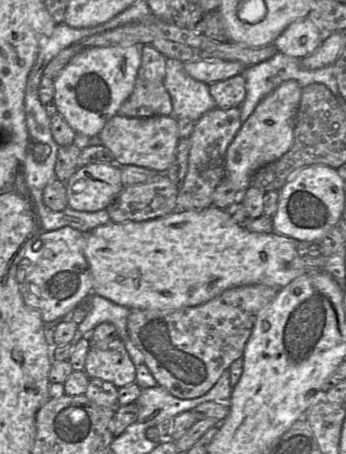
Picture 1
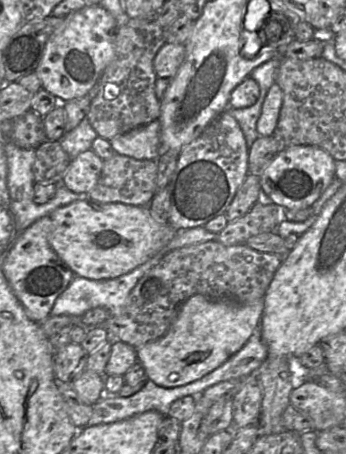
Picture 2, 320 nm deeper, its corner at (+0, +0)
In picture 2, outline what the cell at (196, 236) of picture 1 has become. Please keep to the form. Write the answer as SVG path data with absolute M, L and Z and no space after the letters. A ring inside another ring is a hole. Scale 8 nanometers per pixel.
M77 200L56 208L49 216L52 220L48 235L51 248L74 275L92 280L112 279L132 271L163 249L177 232L170 223L157 221L151 214L149 206L134 206L118 202Z

